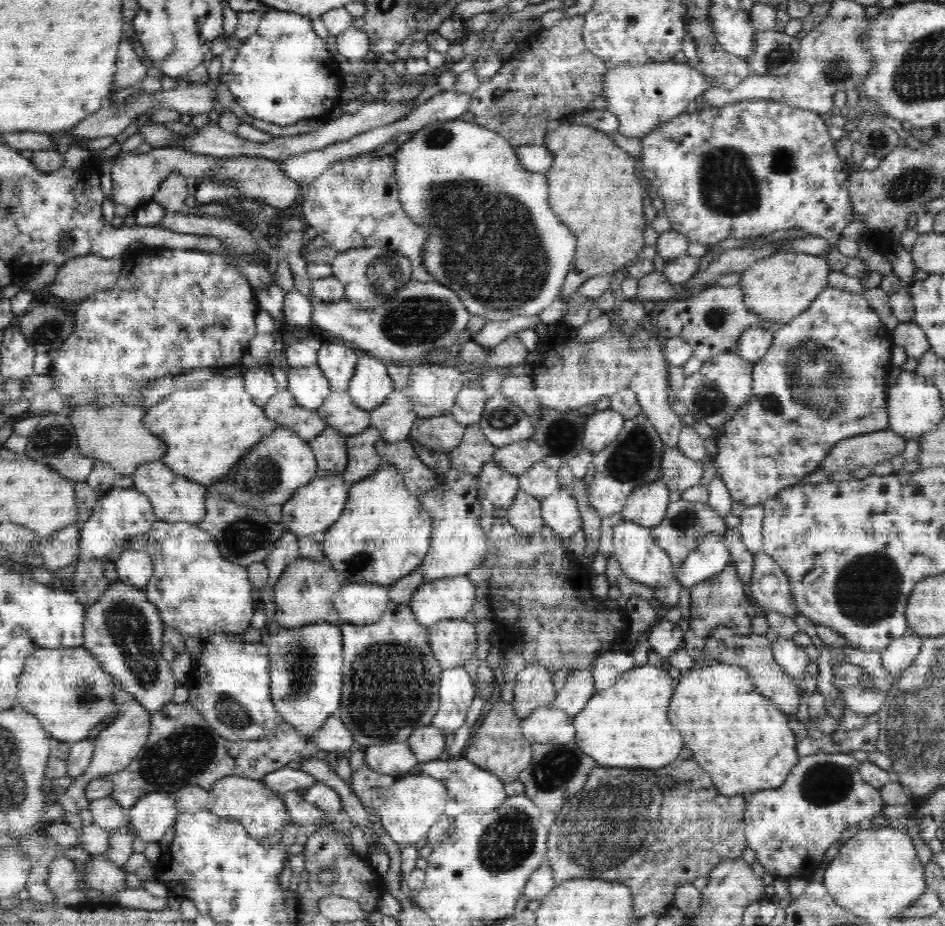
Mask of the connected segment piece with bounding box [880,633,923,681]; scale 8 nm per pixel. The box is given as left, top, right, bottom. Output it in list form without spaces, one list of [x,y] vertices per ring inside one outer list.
[[[910,633],[892,640],[888,648],[881,652],[881,664],[884,670],[891,676],[891,680],[897,679],[910,666],[916,655],[920,652],[923,637]]]

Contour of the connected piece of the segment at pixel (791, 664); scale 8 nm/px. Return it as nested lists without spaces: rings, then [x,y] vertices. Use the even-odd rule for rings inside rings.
[[[778,637],[771,647],[776,663],[780,665],[784,672],[793,678],[798,684],[801,678],[807,676],[810,659],[803,648],[795,644],[792,639]]]

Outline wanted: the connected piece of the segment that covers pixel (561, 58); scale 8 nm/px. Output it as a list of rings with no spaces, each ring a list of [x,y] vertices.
[[[574,16],[571,18],[564,18],[557,25],[549,27],[548,29],[541,28],[540,30],[530,33],[520,45],[520,50],[516,50],[508,58],[508,62],[505,62],[500,70],[486,82],[480,82],[479,87],[471,93],[471,101],[469,102],[468,112],[474,116],[474,123],[491,130],[493,133],[499,134],[502,138],[505,138],[513,147],[517,148],[520,145],[542,145],[547,135],[546,126],[550,120],[562,119],[564,114],[572,114],[576,110],[584,111],[584,108],[590,106],[590,102],[594,102],[598,96],[603,92],[603,81],[606,80],[607,73],[610,72],[610,65],[604,62],[602,58],[597,57],[591,53],[591,50],[587,49],[583,39],[583,27],[585,24],[584,16]]]

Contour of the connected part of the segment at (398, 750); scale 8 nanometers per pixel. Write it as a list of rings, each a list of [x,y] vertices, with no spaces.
[[[407,741],[365,747],[365,764],[380,774],[399,775],[419,764]]]

